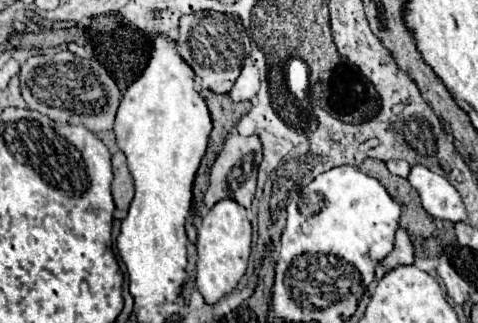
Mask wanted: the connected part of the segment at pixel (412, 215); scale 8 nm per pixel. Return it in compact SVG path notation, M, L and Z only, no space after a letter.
M375 158L363 160L363 162L359 164L359 170L365 172L365 174L369 174L369 176L373 176L373 178L377 178L377 180L385 186L385 190L389 192L389 196L391 196L395 202L399 202L399 206L401 206L399 226L401 226L403 230L407 230L407 234L411 236L411 242L413 242L413 248L415 248L415 258L433 258L433 256L439 256L439 254L455 240L453 224L447 222L447 220L437 220L437 218L433 218L433 216L429 216L429 214L423 210L421 202L419 202L417 190L407 182L407 178L393 176L393 174L387 170L385 162L375 160Z

